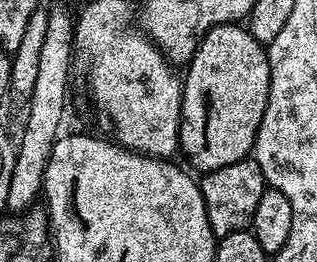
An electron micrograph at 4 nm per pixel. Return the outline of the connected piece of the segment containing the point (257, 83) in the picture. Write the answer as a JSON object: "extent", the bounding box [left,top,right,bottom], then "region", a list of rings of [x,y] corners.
{"extent":[181,23,269,173],"region":[[[221,23],[209,30],[200,43],[197,51],[187,64],[183,75],[181,92],[181,146],[189,158],[190,168],[198,167],[204,173],[223,169],[223,165],[231,165],[235,161],[246,158],[253,150],[253,142],[257,140],[259,125],[263,121],[263,113],[267,109],[269,96],[269,52],[244,26],[237,23]]]}

